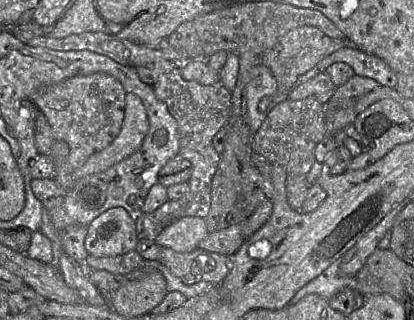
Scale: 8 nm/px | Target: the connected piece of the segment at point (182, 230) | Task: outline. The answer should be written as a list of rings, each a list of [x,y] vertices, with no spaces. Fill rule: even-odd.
[[[184,217],[166,227],[155,239],[162,248],[179,253],[189,253],[198,249],[202,239],[208,234],[205,220],[199,217]]]

